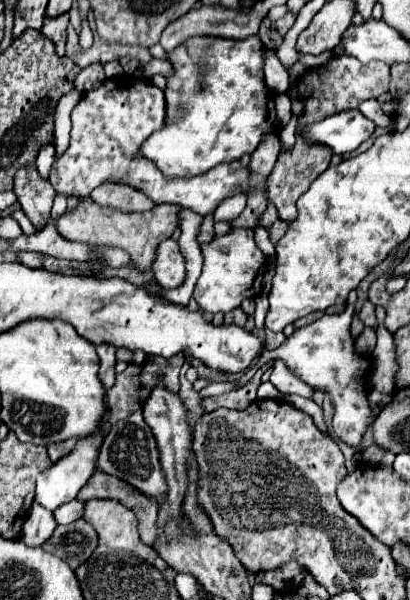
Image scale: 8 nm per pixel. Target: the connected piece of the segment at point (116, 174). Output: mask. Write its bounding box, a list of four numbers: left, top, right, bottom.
[50,76,250,216]

